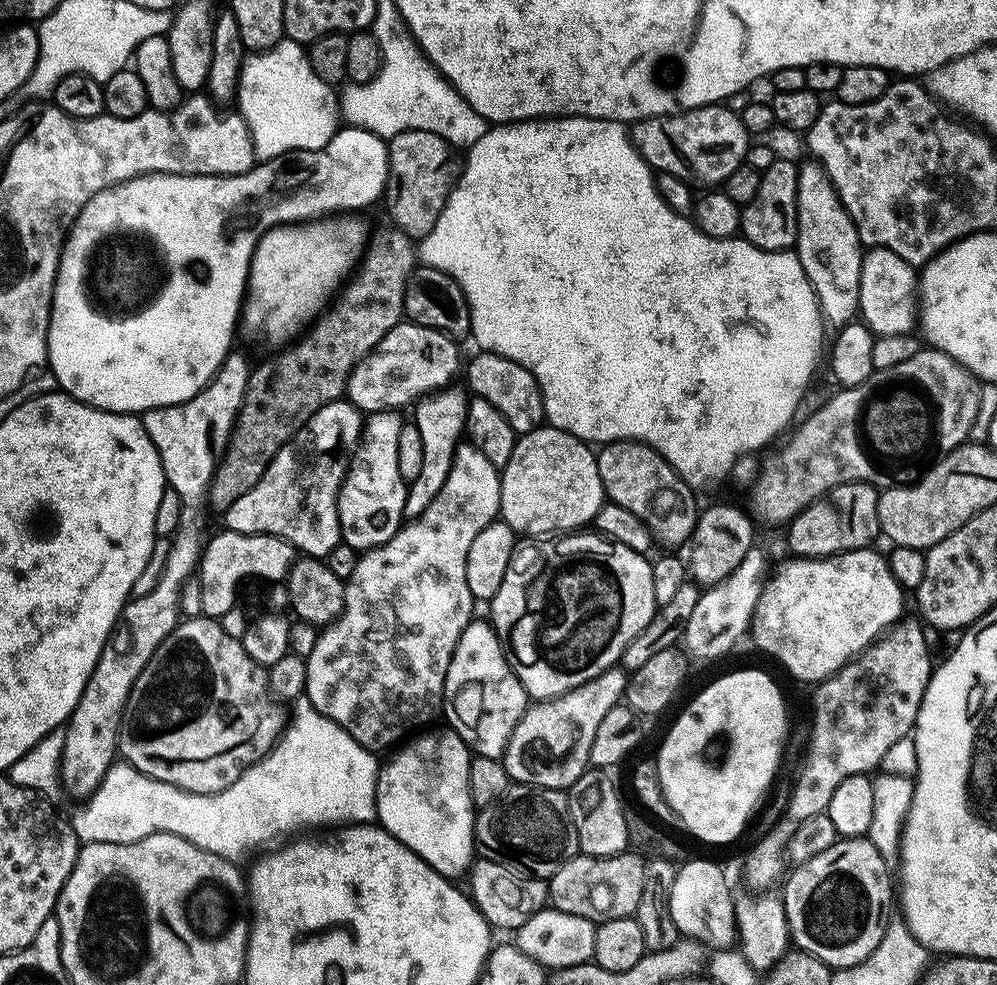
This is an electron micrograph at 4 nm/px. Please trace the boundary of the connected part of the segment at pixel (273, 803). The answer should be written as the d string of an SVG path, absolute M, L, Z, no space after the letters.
M302 695L294 702L296 708L296 721L284 730L280 739L277 740L275 748L268 755L262 757L257 764L252 764L238 778L238 782L234 782L226 790L221 792L211 792L211 794L198 794L197 792L184 792L181 788L170 786L161 780L150 778L146 774L142 774L136 768L129 767L127 769L128 776L116 776L117 774L109 774L104 777L102 785L102 797L104 796L104 804L100 804L97 808L92 808L80 820L80 828L78 832L79 839L84 842L94 844L129 844L130 842L138 842L142 838L146 838L155 832L169 832L175 836L181 836L190 841L194 846L198 846L202 850L210 850L219 856L229 858L237 858L247 850L251 844L260 844L263 840L268 840L271 836L276 836L279 832L286 832L290 828L296 828L299 824L334 824L338 820L340 822L355 822L358 824L367 824L377 819L376 814L376 777L378 775L378 763L371 751L363 748L361 744L351 736L344 728L339 728L336 723L328 716L324 716L318 709L308 701L307 695Z

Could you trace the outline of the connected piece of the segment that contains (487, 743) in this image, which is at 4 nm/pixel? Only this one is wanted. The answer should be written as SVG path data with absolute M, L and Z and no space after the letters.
M473 619L464 628L464 633L458 638L452 661L444 683L443 715L448 715L447 727L457 732L477 756L500 760L508 749L510 738L524 717L524 711L530 706L530 697L522 682L516 677L509 653L500 639L500 635L487 619Z

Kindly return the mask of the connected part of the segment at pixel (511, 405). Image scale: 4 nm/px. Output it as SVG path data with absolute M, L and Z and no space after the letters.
M483 350L475 353L477 356L472 361L467 361L468 384L472 387L473 397L490 402L510 422L510 426L518 434L532 432L545 423L544 399L540 393L538 382L526 366L514 362L505 356L499 356L496 352L486 352Z

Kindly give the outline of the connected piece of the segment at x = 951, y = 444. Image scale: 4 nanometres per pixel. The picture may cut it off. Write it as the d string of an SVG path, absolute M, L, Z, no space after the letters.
M925 347L925 352L916 352L909 360L900 360L896 364L896 372L905 376L905 381L915 382L929 397L934 398L934 403L942 417L942 444L945 449L959 448L969 439L968 423L976 416L975 404L980 400L981 381L973 376L967 368L964 368L952 360L945 352L939 352L937 348Z

